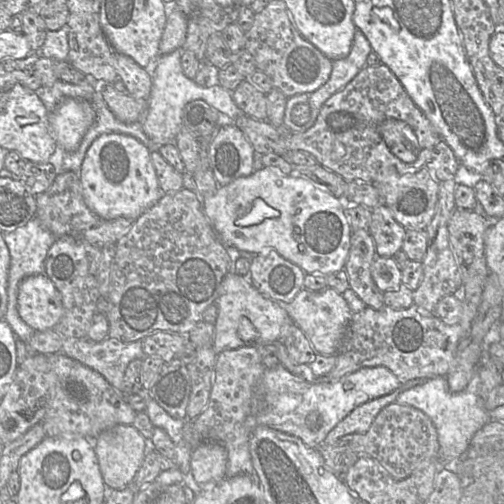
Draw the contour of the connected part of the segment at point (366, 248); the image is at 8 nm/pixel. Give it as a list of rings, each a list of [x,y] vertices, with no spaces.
[[[367,230],[352,231],[350,249],[344,266],[349,288],[367,307],[379,310],[385,305],[384,293],[378,289],[371,276],[371,265],[375,256],[375,244],[369,232]]]

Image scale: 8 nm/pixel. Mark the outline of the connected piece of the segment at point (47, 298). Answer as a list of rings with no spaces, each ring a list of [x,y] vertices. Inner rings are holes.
[[[46,274],[21,281],[17,304],[20,316],[34,331],[55,329],[63,316],[61,293]]]

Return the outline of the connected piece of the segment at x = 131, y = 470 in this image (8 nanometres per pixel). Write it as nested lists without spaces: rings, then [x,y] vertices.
[[[116,425],[94,442],[99,469],[107,488],[122,490],[132,483],[144,458],[143,436],[132,425]]]

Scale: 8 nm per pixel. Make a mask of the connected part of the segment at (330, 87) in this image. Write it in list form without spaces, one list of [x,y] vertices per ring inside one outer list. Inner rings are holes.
[[[356,28],[348,56],[333,61],[332,71],[327,82],[310,94],[308,122],[301,126],[294,123],[299,127],[299,132],[304,132],[314,125],[324,102],[334,93],[342,90],[366,66],[366,60],[371,51],[372,48],[366,36]]]

